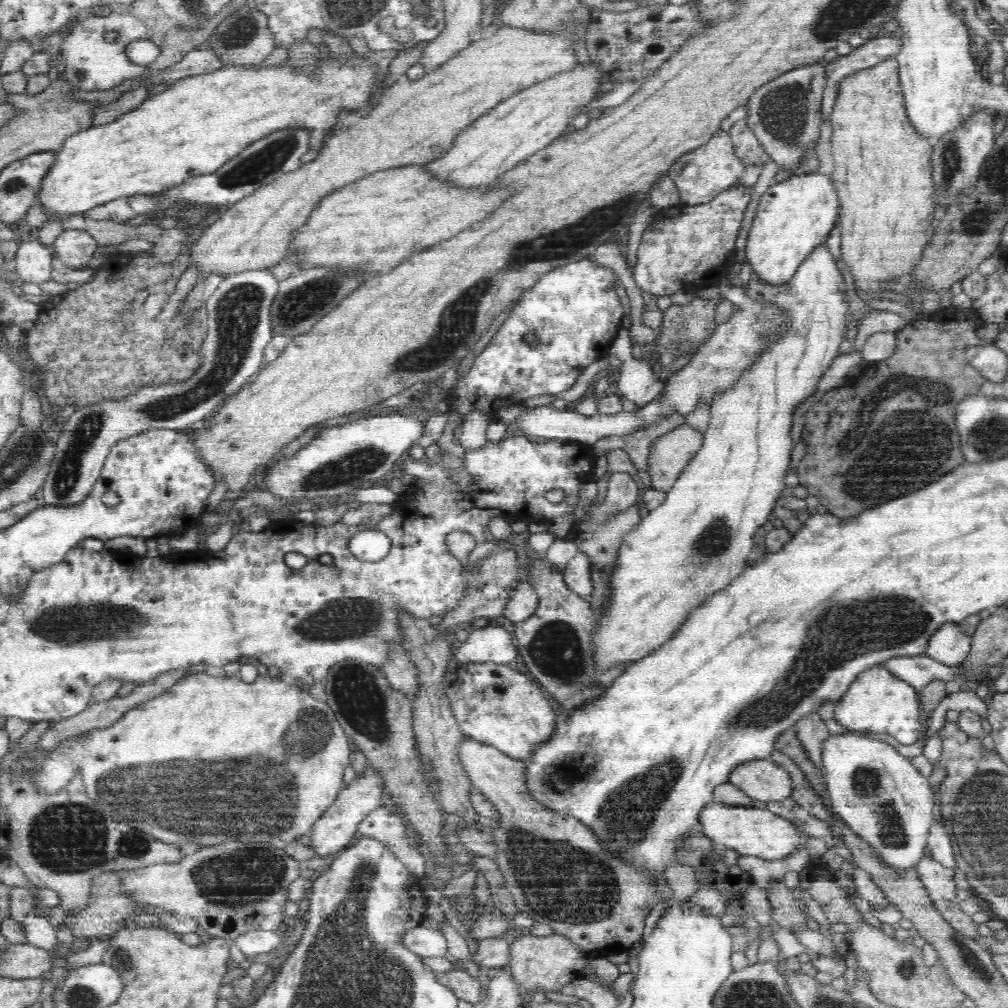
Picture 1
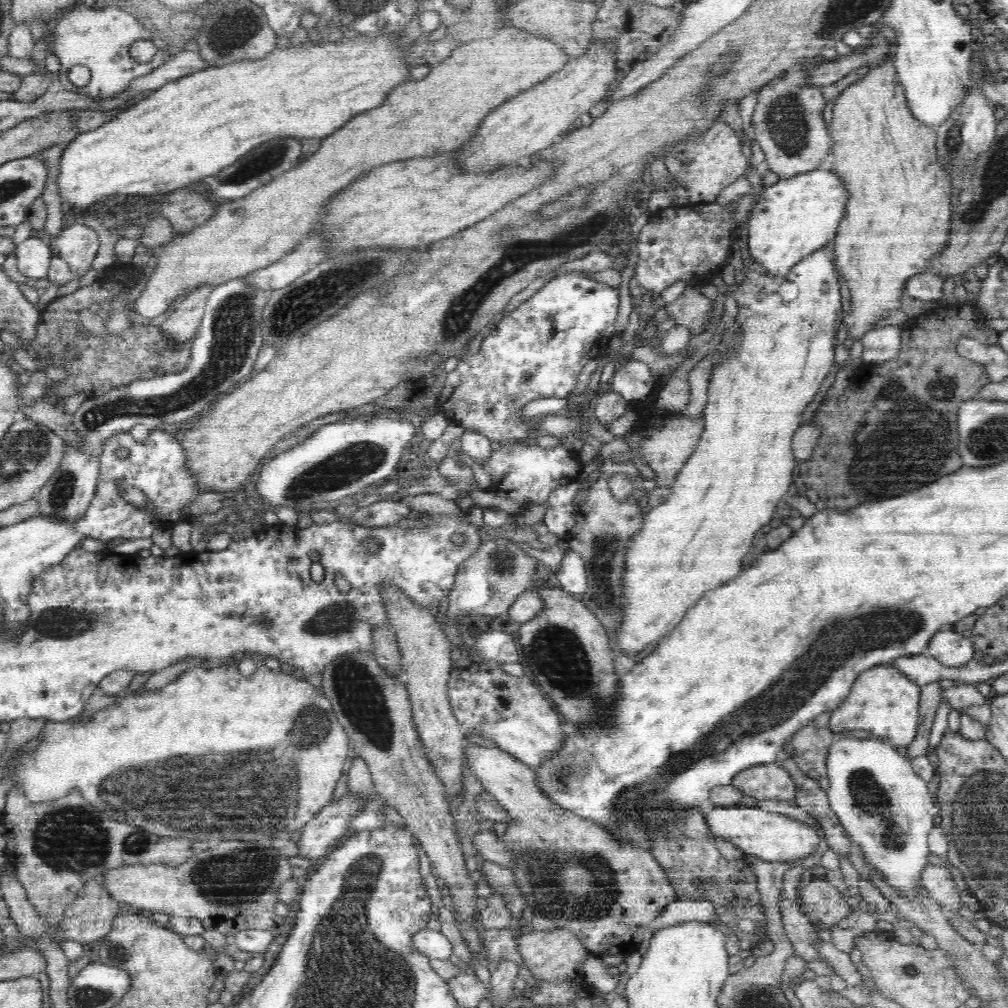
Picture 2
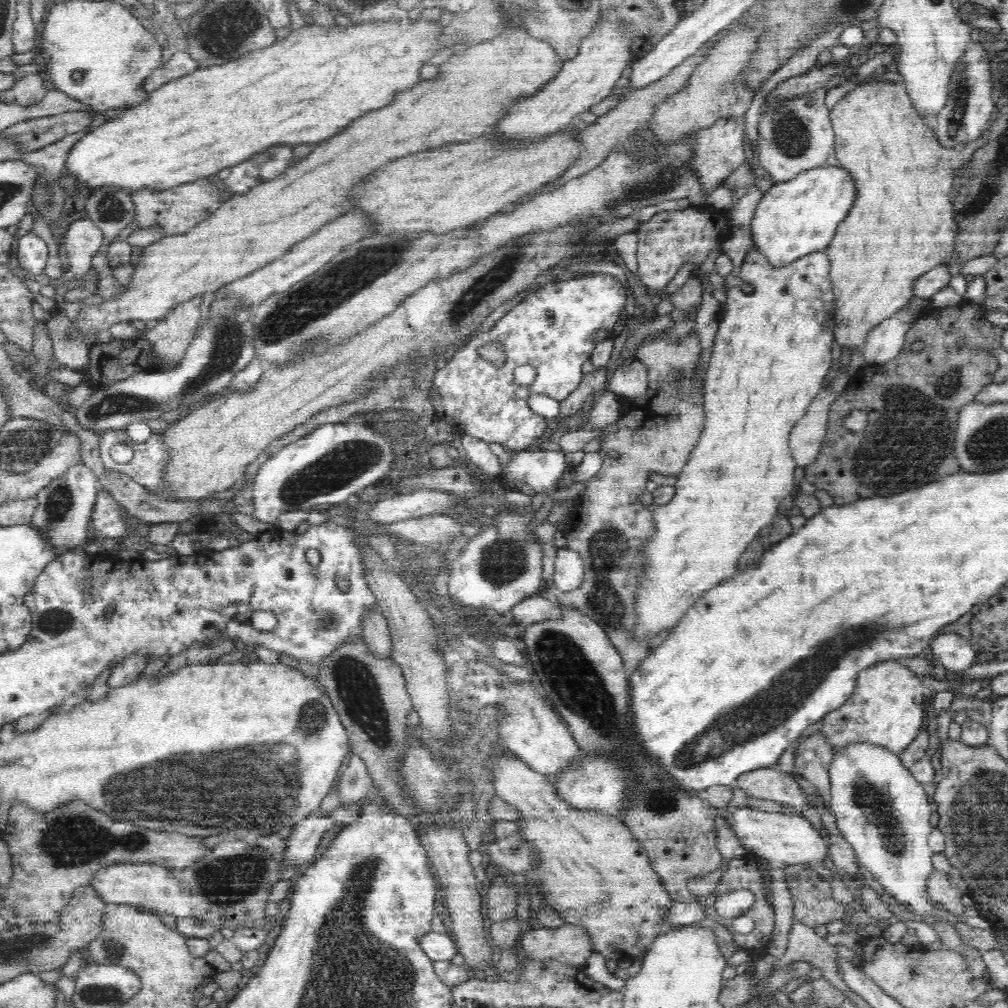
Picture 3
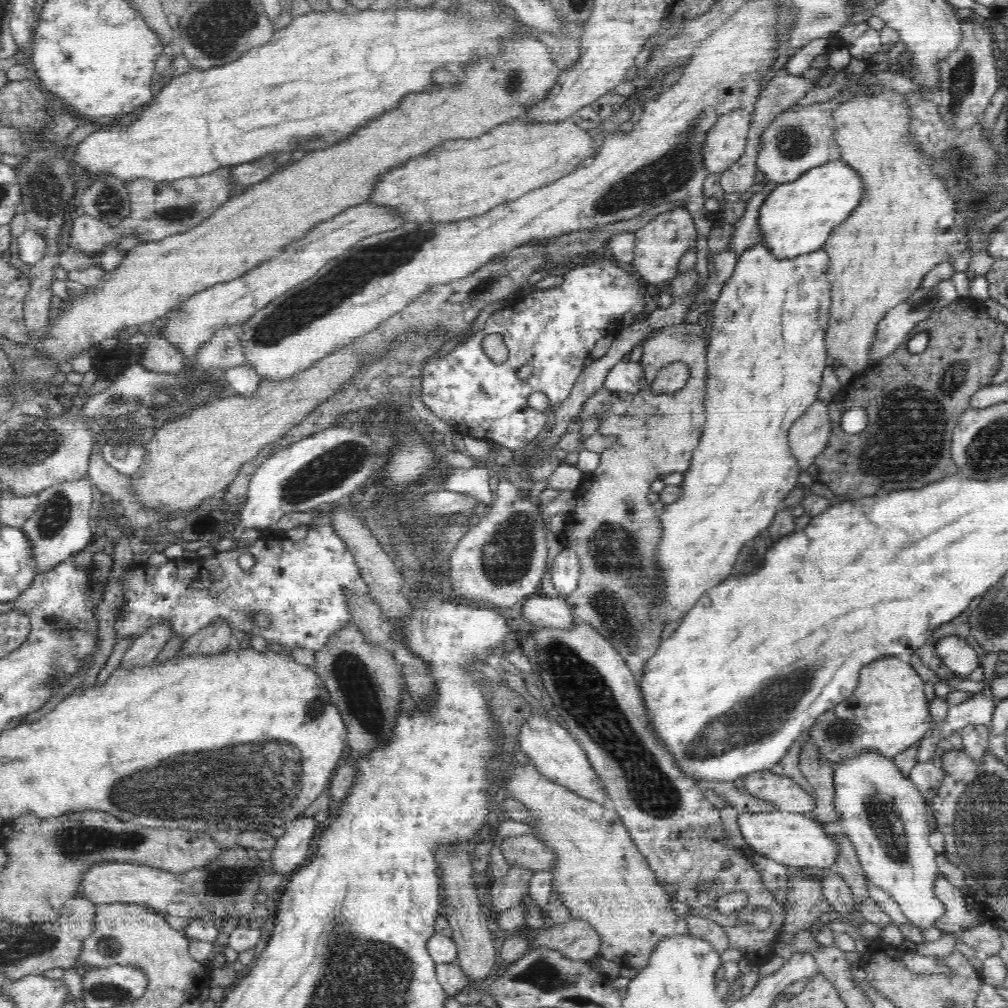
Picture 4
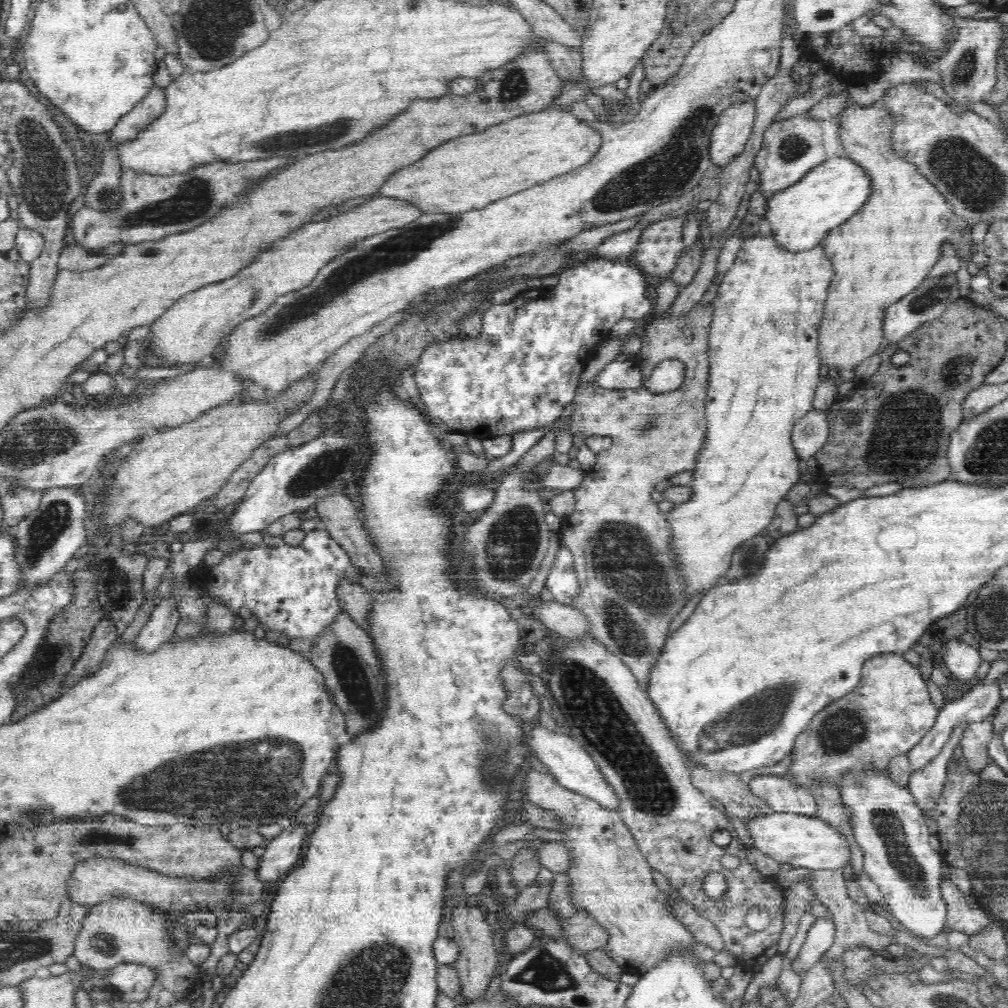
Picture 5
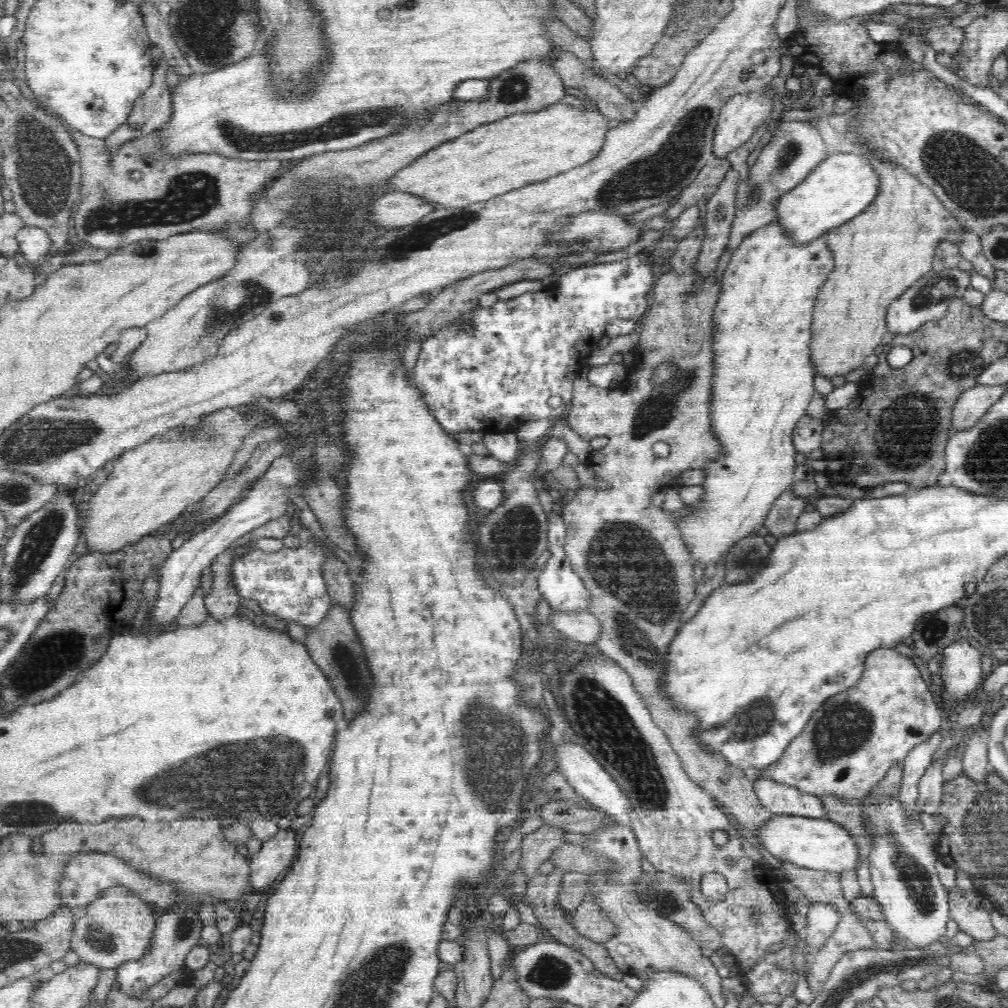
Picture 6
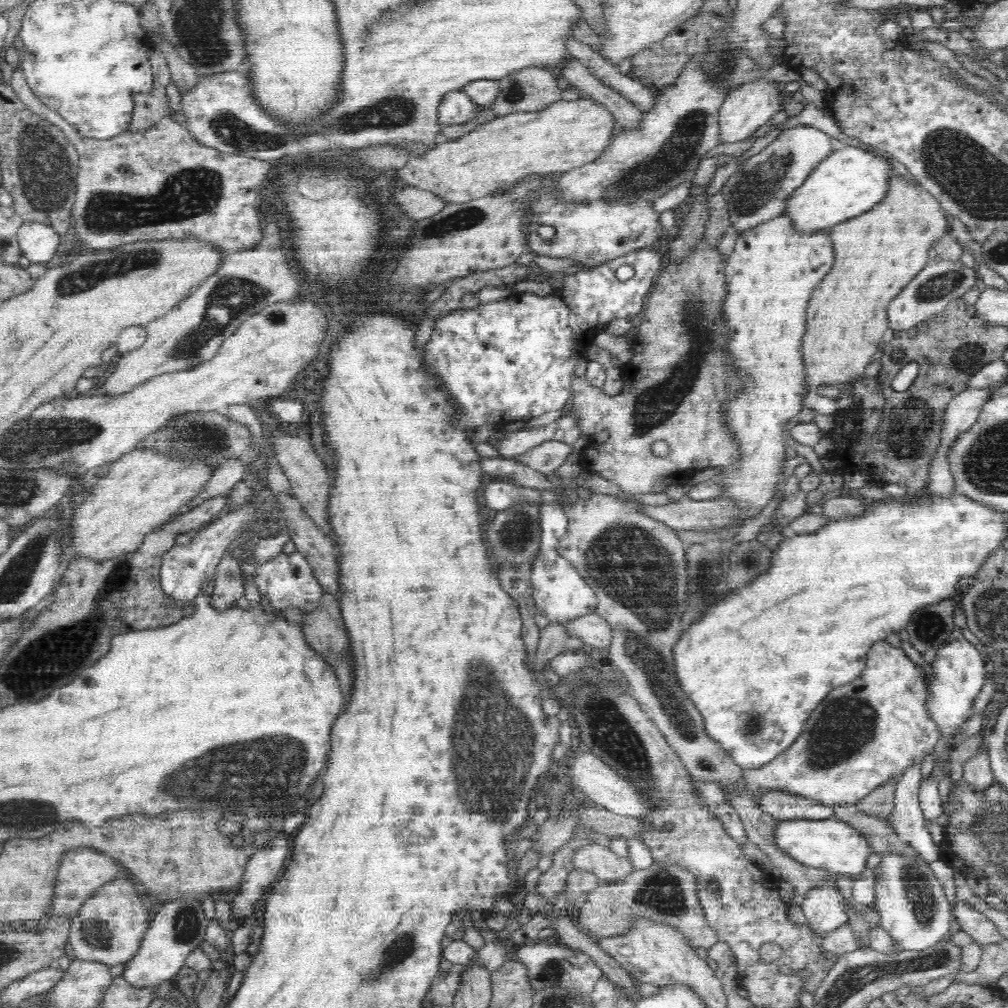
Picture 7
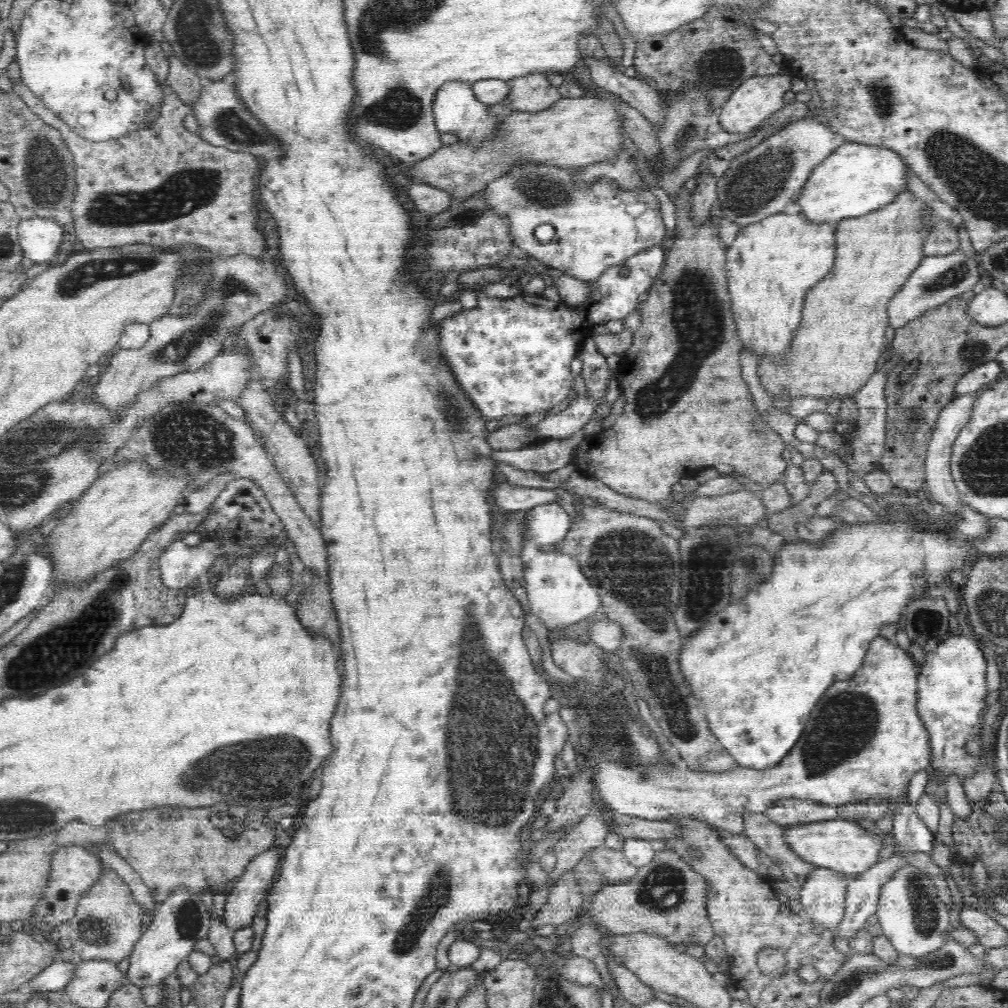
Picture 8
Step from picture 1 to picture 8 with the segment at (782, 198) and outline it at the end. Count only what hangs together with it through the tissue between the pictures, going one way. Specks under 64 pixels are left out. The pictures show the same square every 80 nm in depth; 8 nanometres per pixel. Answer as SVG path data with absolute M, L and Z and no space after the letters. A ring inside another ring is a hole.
M846 141L813 170L797 203L801 208L800 211L810 221L818 223L859 217L869 212L877 211L878 208L884 207L885 204L894 202L898 195L908 191L906 188L908 173L912 173L912 169L909 168L904 157L894 151L894 149L887 148L885 145Z

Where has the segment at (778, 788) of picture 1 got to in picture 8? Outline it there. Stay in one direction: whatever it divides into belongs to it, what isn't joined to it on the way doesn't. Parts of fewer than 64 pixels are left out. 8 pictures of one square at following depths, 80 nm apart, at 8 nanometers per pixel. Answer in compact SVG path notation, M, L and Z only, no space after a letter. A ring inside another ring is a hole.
M788 799L774 802L765 816L782 828L802 827L806 824L825 823L835 820L840 814L837 806L829 806L820 802Z

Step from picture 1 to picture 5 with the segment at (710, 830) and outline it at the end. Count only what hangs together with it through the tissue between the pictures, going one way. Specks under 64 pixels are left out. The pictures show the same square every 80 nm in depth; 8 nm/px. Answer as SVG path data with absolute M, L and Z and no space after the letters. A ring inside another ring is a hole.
M771 813L760 819L748 820L746 828L752 838L753 848L766 854L771 861L792 864L796 868L810 868L814 871L836 870L850 863L850 849L846 838L820 819L793 813Z

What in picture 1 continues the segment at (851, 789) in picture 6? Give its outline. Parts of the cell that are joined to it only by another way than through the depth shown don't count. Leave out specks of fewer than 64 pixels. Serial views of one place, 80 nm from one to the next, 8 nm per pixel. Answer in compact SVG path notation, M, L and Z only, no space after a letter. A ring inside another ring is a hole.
M881 665L866 669L848 687L835 705L834 719L849 730L870 730L890 734L900 744L914 744L920 738L919 693L906 681Z

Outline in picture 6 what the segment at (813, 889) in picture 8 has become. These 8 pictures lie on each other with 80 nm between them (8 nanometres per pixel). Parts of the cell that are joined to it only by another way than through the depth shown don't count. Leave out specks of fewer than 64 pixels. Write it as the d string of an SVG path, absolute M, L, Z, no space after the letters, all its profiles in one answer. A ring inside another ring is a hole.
M810 903L813 904L808 907L807 927L803 933L804 943L806 943L804 953L806 953L808 961L822 948L822 944L829 936L832 936L836 925L841 922L841 916L828 903Z

